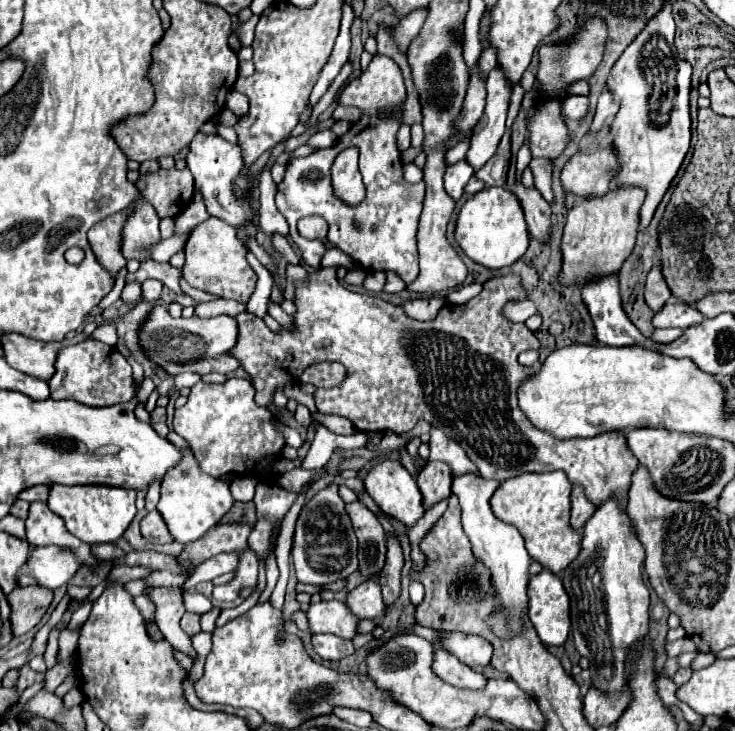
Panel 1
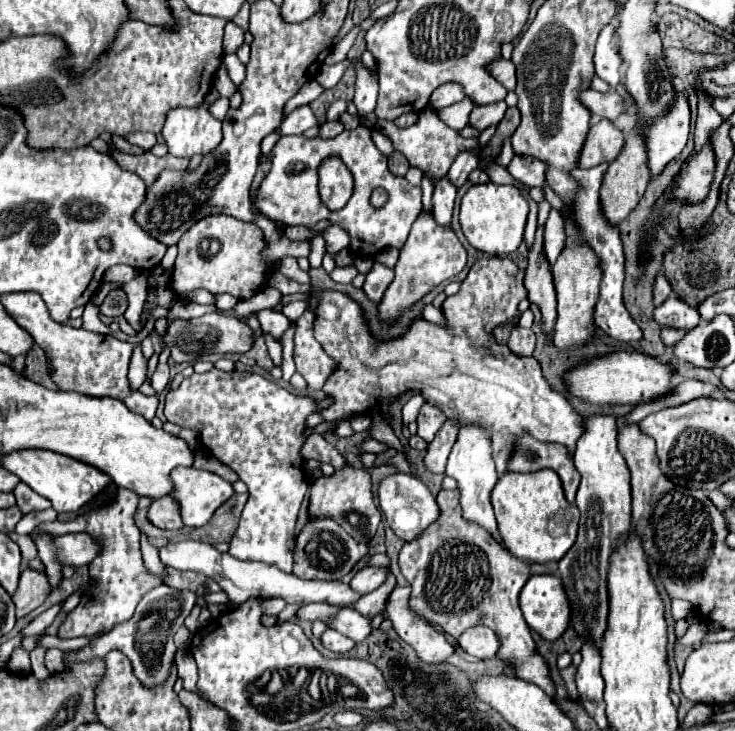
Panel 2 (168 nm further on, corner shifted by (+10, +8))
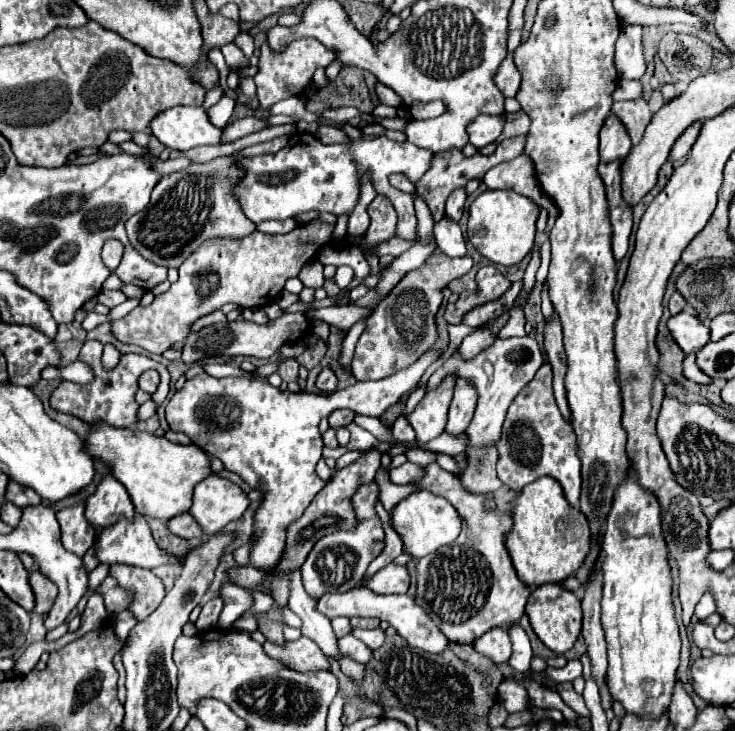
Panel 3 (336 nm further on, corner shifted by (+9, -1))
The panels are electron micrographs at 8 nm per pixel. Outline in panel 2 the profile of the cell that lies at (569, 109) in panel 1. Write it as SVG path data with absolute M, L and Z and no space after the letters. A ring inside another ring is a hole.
M582 90L582 94L578 96L582 106L586 106L586 110L590 110L592 116L598 118L608 118L608 120L616 120L622 112L624 112L624 102L616 92L596 92L596 90Z

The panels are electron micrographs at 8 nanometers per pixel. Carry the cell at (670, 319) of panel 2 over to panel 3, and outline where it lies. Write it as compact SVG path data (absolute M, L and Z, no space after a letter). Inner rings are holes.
M681 311L667 321L667 327L685 353L695 353L709 343L709 329L689 311Z

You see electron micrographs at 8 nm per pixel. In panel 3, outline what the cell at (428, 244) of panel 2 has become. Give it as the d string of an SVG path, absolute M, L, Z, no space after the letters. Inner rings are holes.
M435 253L417 271L407 273L391 289L391 293L375 307L371 319L367 319L365 331L357 341L357 349L355 349L355 357L351 365L353 377L357 381L385 379L393 375L395 371L409 367L425 351L429 351L437 341L435 315L443 301L441 289L447 287L453 279L469 273L471 267L473 267L471 257L451 259L443 253Z

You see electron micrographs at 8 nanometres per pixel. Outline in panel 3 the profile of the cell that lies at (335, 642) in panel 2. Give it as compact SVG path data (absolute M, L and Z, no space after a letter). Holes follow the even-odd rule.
M351 633L339 639L339 649L341 649L341 653L345 657L349 657L349 659L353 659L357 663L363 663L363 665L369 663L369 659L373 655L373 651L365 643L361 643L359 639L355 639Z

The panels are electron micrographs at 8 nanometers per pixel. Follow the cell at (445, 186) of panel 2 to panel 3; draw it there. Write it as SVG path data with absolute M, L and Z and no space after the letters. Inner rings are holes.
M443 217L441 221L435 223L435 239L437 239L439 251L445 253L447 257L467 255L467 245L465 245L465 239L463 239L459 225L449 221L447 217Z

